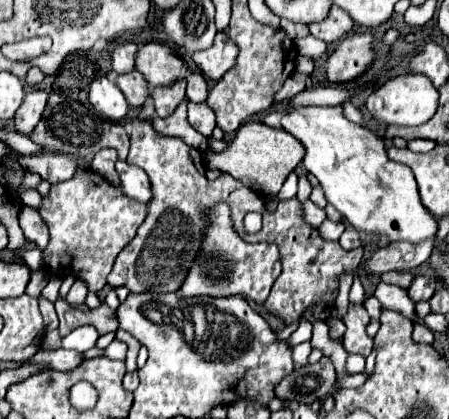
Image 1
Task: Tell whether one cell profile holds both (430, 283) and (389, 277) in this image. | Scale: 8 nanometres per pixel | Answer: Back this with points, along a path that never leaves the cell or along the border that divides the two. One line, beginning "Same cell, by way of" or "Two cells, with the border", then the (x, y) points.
Two cells, with the border (407, 290), (408, 288), (410, 288), (410, 284), (412, 284), (416, 276)

